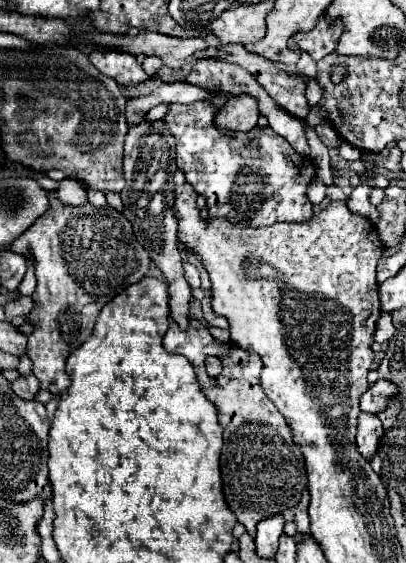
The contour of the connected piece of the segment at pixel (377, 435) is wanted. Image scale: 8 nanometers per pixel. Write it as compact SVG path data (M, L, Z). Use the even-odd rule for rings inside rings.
M361 412L359 414L359 424L357 424L357 450L369 460L379 446L383 428L381 428L381 420L375 414L369 412Z

